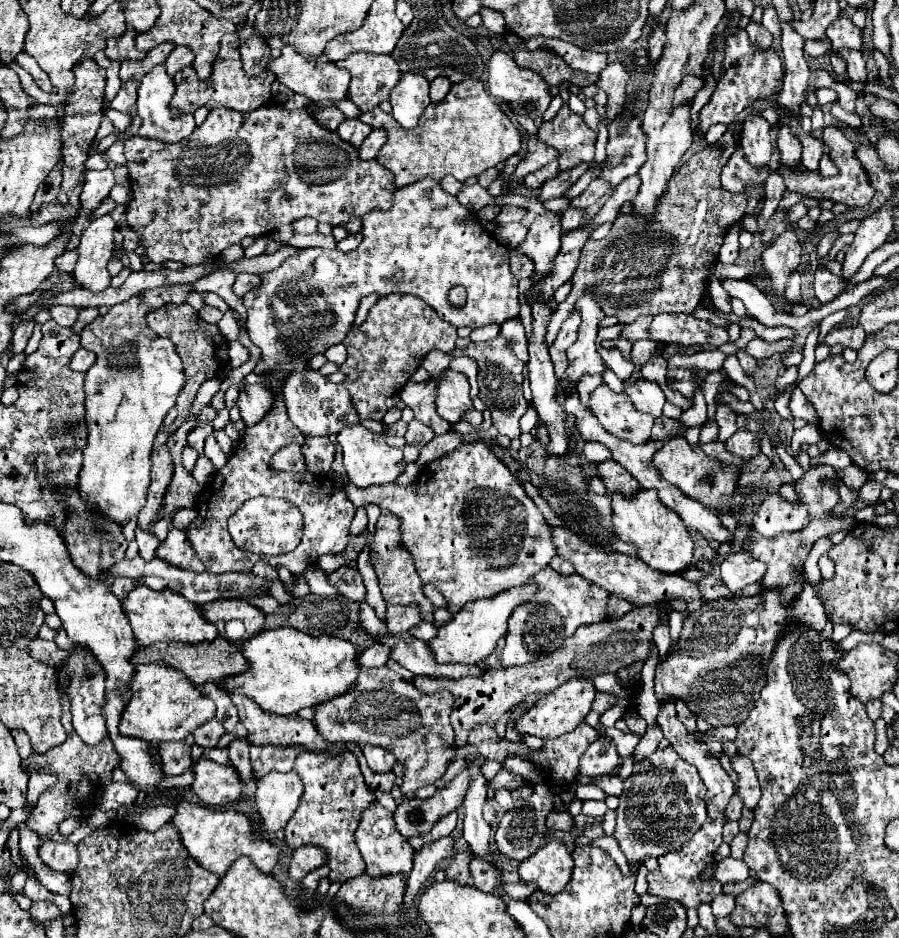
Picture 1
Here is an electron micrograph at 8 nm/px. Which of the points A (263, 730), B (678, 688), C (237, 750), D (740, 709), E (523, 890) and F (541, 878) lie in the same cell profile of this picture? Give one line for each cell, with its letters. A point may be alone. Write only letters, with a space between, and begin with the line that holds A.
A
B D
C
E
F

